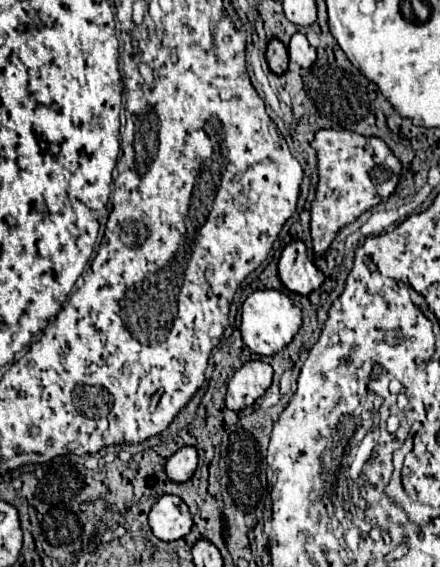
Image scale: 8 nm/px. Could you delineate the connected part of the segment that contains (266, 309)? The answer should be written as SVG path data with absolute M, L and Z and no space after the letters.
M277 289L253 291L241 307L241 317L241 337L245 345L257 355L275 355L293 339L301 327L301 309L293 305L293 301L283 291Z

